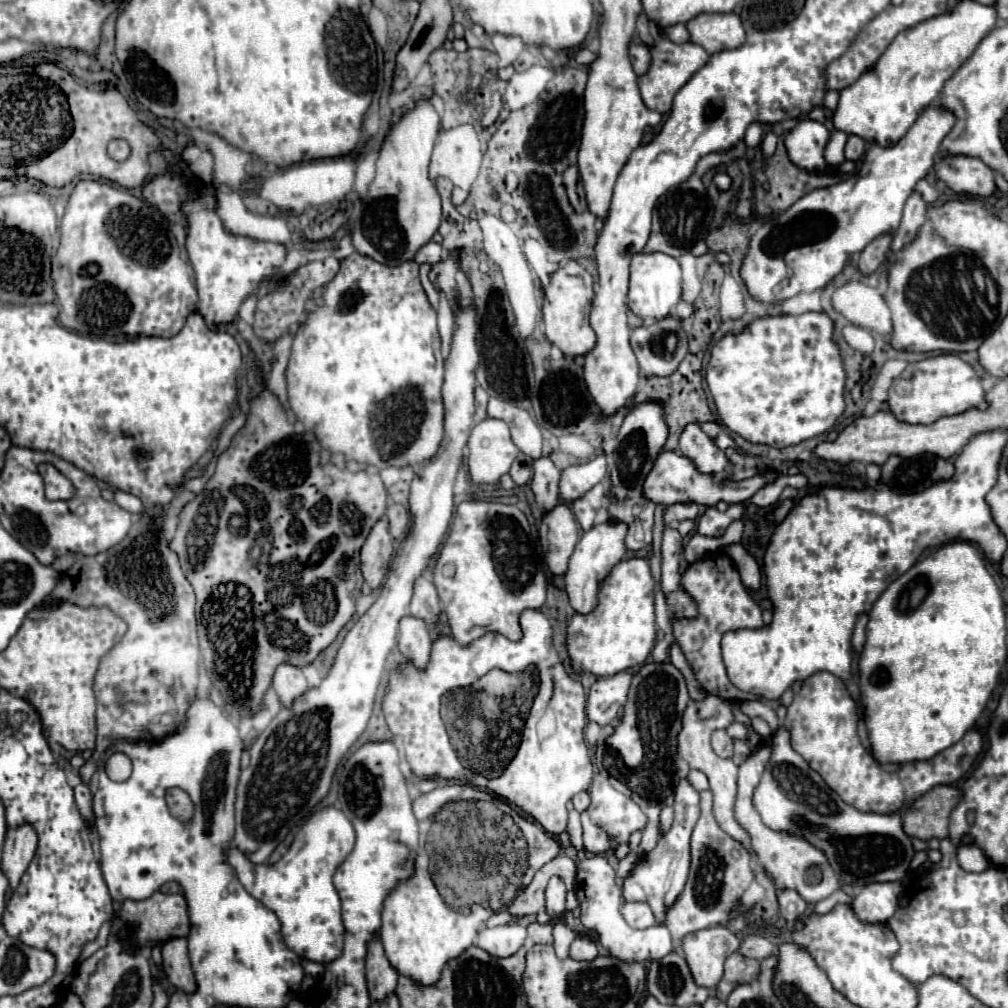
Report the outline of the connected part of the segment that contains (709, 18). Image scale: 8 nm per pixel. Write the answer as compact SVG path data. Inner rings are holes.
M707 13L697 15L691 23L685 23L689 41L699 43L709 55L715 51L737 49L745 43L745 29L735 13Z

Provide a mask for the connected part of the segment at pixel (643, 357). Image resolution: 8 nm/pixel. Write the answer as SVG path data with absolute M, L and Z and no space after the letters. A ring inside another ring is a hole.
M675 317L661 319L651 327L633 329L631 347L643 375L675 373L689 351L685 329Z

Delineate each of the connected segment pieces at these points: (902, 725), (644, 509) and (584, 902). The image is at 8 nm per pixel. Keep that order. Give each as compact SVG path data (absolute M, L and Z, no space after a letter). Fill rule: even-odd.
M953 541L937 549L935 555L917 561L907 573L903 573L899 579L895 579L883 595L873 603L873 609L869 611L869 623L867 623L867 641L863 647L863 653L859 657L859 691L861 691L861 703L865 707L865 727L869 733L871 743L871 755L879 763L907 763L907 761L925 761L933 759L937 753L945 751L947 747L955 745L969 729L973 729L977 717L985 709L997 681L1001 675L1001 667L1007 659L1007 625L1005 625L1005 609L1001 593L989 575L979 551L965 541Z
M649 401L637 405L623 421L619 431L619 447L613 453L613 467L609 467L609 491L607 491L607 519L625 523L627 535L625 545L631 551L643 549L651 545L651 529L653 529L653 509L647 497L643 497L643 481L649 475L657 455L661 453L665 439L667 439L667 425L663 419L661 403Z
M603 857L587 858L587 863L580 863L576 874L577 889L583 891L585 897L579 897L581 901L581 921L583 927L591 933L597 935L599 945L613 957L621 961L655 961L665 957L671 949L673 943L669 943L669 931L665 925L653 925L651 929L639 931L631 929L627 921L621 915L621 905L623 905L623 891L615 883L615 871Z

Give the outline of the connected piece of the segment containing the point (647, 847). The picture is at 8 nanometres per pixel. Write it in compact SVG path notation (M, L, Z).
M669 661L665 663L645 663L633 675L627 701L621 709L621 721L613 733L599 745L595 755L595 765L609 783L631 797L643 813L649 817L643 829L643 839L639 843L639 855L649 853L659 839L659 811L663 805L673 805L675 787L681 779L679 775L679 755L677 755L677 735L681 731L683 711L689 703L689 693L685 679L677 667Z

